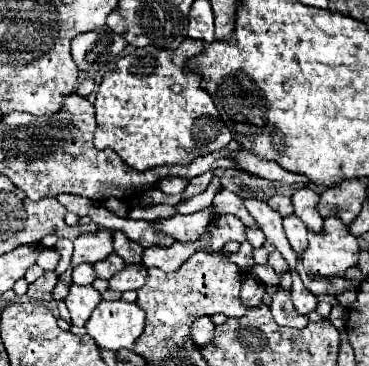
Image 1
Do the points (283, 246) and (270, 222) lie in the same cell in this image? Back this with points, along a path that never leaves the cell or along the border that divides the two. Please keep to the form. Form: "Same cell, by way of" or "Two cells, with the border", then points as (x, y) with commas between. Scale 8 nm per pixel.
Same cell, by way of (273, 234)

